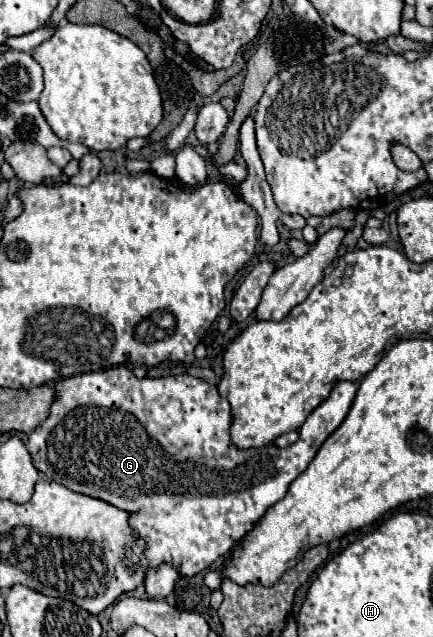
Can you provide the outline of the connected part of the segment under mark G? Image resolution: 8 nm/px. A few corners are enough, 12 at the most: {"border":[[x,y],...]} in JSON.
{"border":[[192,375],[56,383],[38,471],[128,509],[192,577],[280,501],[348,415],[236,449]]}

